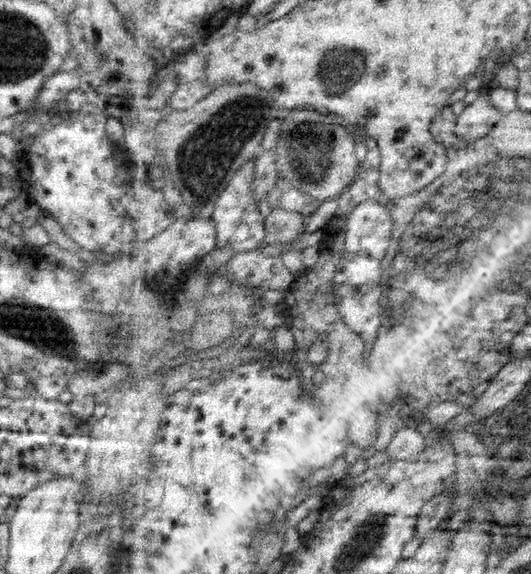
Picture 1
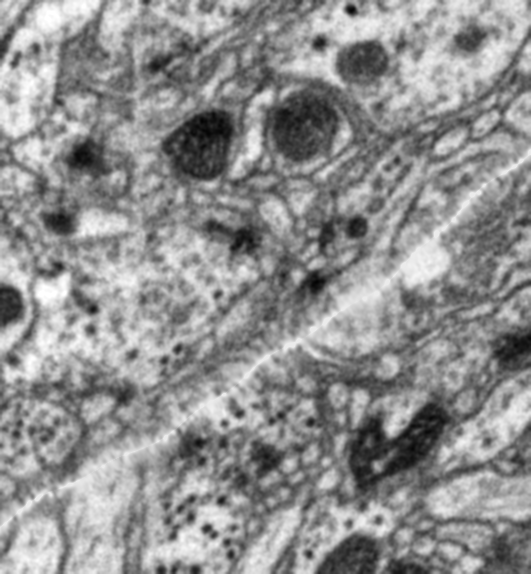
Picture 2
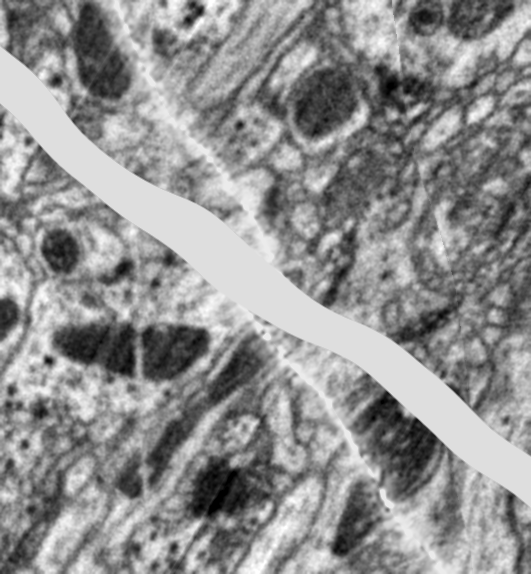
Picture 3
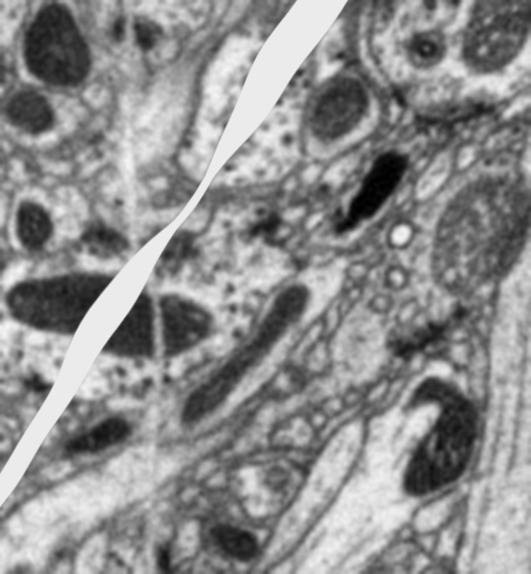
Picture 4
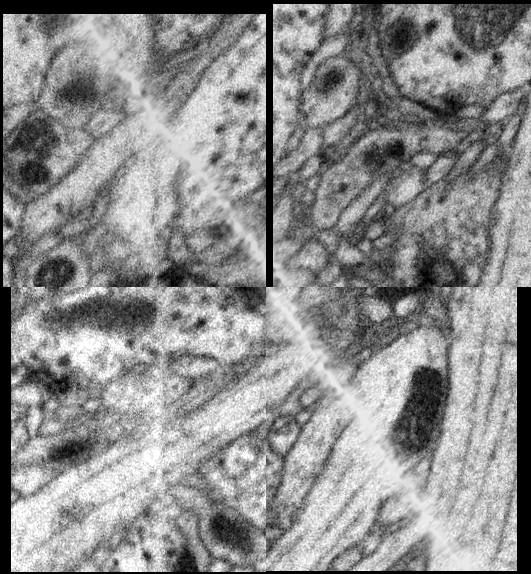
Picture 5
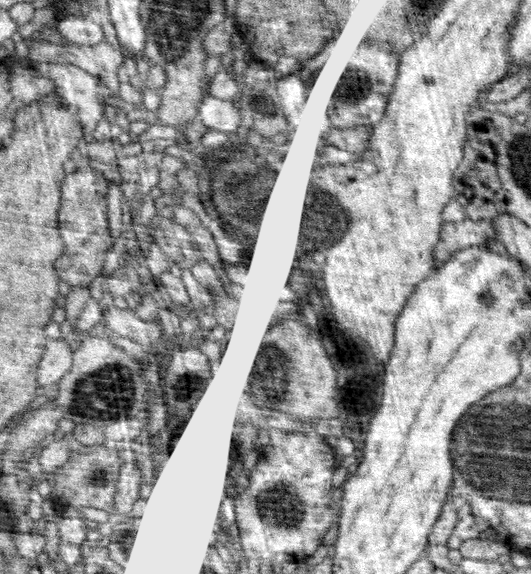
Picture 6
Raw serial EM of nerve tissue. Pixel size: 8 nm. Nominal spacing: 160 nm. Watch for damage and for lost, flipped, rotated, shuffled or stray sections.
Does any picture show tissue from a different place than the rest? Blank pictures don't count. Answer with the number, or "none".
6

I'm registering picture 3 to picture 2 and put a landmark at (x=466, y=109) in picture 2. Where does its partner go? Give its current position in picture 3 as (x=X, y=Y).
(x=476, y=78)

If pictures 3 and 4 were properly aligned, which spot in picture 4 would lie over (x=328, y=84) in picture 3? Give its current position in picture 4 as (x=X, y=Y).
(x=337, y=102)

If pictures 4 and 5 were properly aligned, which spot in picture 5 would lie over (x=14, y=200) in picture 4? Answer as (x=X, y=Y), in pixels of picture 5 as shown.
(x=46, y=236)

